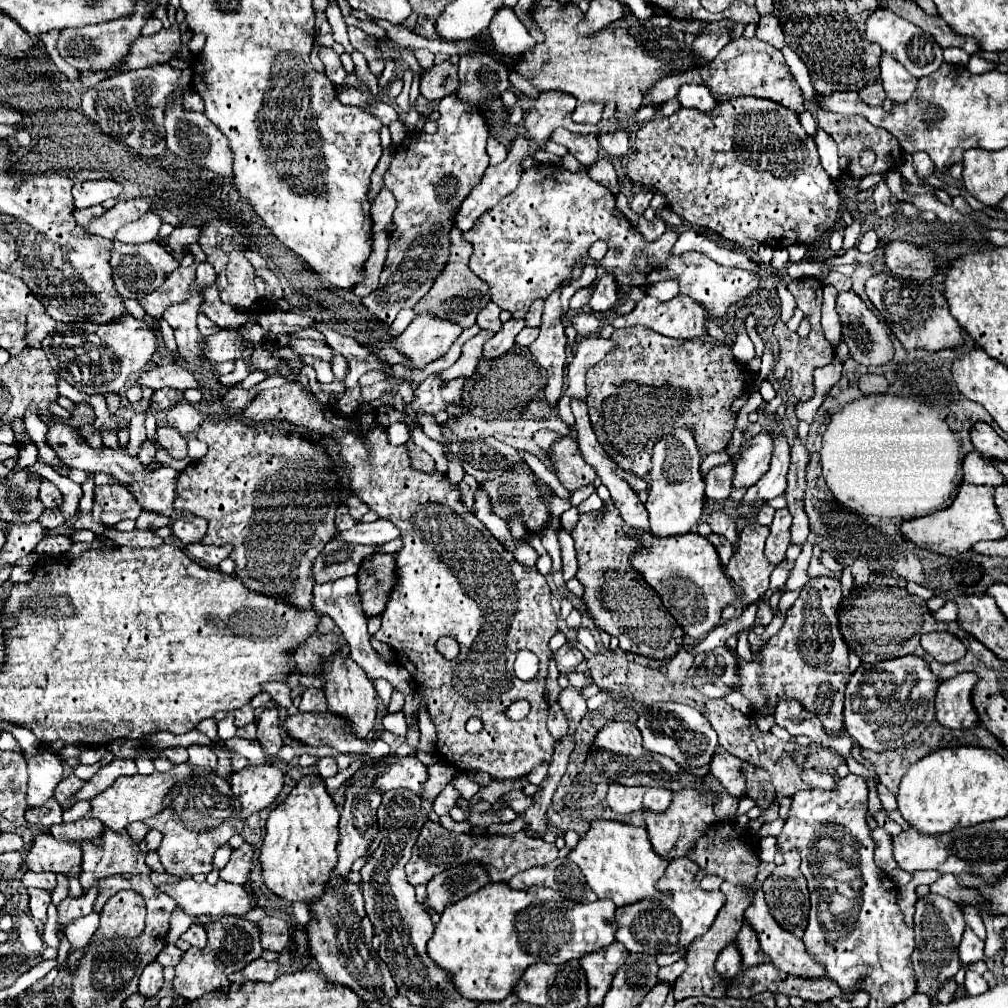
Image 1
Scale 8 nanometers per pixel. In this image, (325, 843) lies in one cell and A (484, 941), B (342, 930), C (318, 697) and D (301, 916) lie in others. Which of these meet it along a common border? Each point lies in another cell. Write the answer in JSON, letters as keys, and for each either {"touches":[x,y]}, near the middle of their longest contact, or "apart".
{"A":"apart","B":{"touches":[322,895]},"C":"apart","D":{"touches":[303,902]}}

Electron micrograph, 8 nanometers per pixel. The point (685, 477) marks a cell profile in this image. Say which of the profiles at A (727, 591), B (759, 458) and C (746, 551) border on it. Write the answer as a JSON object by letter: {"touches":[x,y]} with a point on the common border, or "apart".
{"A":{"touches":[667,536]},"B":"apart","C":"apart"}

